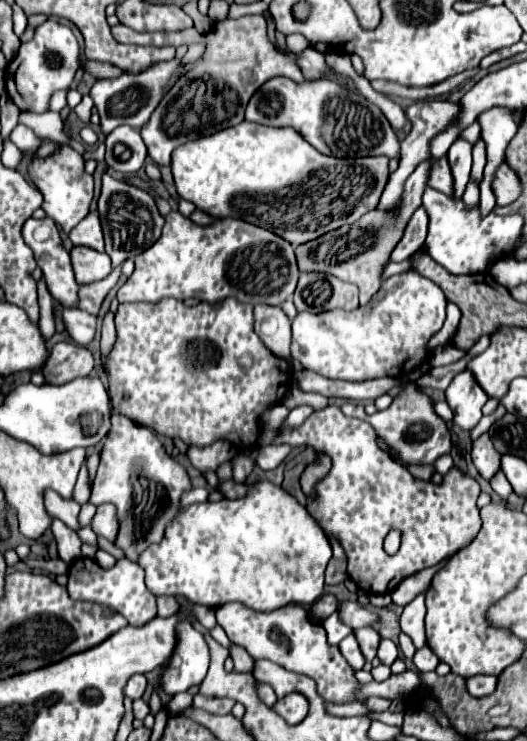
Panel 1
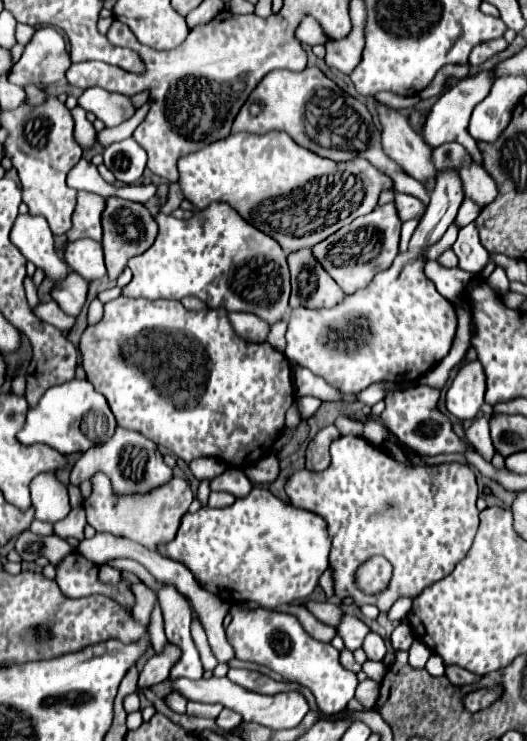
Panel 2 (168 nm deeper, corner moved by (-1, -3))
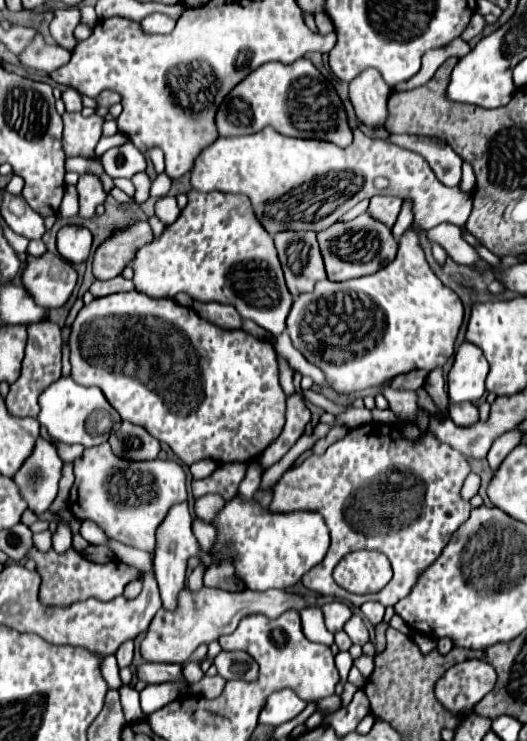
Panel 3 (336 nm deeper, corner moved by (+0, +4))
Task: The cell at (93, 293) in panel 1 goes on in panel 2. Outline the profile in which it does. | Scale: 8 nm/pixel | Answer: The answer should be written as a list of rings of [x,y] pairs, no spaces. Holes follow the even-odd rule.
[[[71,272],[69,278],[65,278],[55,286],[53,298],[63,308],[65,314],[79,316],[79,312],[87,302],[87,292],[89,292],[89,282],[79,278],[79,274]]]

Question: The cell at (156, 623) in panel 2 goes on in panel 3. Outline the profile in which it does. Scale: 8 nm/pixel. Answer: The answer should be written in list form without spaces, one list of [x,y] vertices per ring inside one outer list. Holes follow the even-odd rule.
[[[108,539],[108,545],[106,545],[106,547],[116,555],[118,561],[124,561],[124,563],[134,565],[134,567],[138,567],[142,573],[148,573],[148,571],[152,569],[152,559],[150,559],[150,555],[144,553],[144,551],[132,549],[132,547],[122,545],[122,543],[118,543],[118,541],[112,541],[112,539]]]

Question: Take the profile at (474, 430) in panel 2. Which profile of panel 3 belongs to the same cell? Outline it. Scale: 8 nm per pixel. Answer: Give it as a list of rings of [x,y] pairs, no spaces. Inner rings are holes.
[[[450,403],[450,419],[456,425],[470,425],[478,421],[478,409],[472,403]]]

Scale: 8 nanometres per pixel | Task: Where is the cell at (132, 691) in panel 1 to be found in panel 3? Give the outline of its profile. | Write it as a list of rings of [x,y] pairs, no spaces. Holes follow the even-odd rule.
[[[186,585],[182,589],[182,593],[178,595],[178,605],[174,611],[168,611],[162,607],[154,615],[154,619],[148,627],[148,633],[140,645],[140,653],[142,653],[144,661],[158,661],[158,663],[162,661],[162,663],[182,665],[198,645],[216,641],[220,635],[232,633],[238,627],[238,621],[242,617],[252,615],[252,613],[264,613],[266,617],[274,619],[274,617],[282,615],[284,611],[288,611],[290,607],[300,611],[308,605],[304,603],[304,599],[300,595],[290,595],[280,589],[268,589],[268,591],[246,589],[246,591],[230,593],[230,591],[222,591],[222,589],[210,589],[210,587],[190,591],[190,587]]]

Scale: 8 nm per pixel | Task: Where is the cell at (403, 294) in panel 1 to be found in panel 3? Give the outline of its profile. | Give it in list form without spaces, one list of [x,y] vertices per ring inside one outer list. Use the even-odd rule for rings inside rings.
[[[408,229],[400,239],[396,259],[374,275],[358,277],[346,283],[330,283],[324,279],[324,283],[318,283],[312,293],[302,293],[288,315],[288,333],[292,345],[310,363],[322,369],[334,391],[352,393],[376,387],[414,369],[434,371],[436,367],[442,367],[454,353],[454,341],[462,325],[462,317],[462,301],[434,275],[424,259],[422,247],[418,245],[418,233]]]

